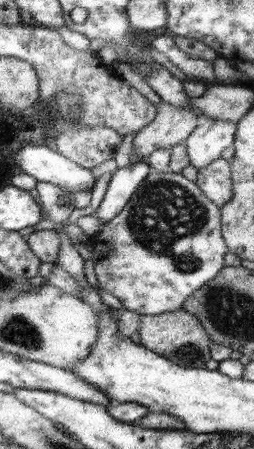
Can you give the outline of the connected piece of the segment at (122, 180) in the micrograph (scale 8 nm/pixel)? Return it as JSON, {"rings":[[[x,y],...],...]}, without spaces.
{"rings":[[[144,161],[131,162],[124,168],[118,167],[112,174],[103,200],[93,213],[102,225],[106,225],[122,212],[134,191],[142,185],[151,172],[152,168]]]}

